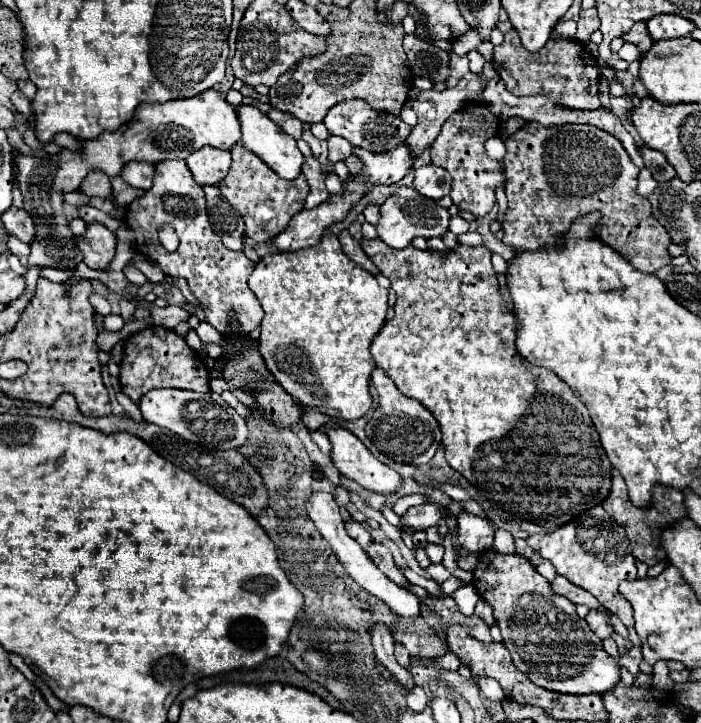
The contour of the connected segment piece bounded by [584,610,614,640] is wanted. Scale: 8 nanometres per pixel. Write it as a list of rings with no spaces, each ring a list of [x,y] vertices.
[[[592,610],[592,612],[588,612],[588,616],[584,618],[586,622],[588,622],[588,626],[590,626],[590,630],[600,638],[600,640],[604,640],[604,638],[608,638],[608,636],[612,636],[612,626],[608,626],[608,616],[604,614],[604,612],[596,612],[596,610]]]

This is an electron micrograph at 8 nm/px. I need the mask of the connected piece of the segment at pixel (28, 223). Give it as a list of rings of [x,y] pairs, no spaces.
[[[12,206],[8,212],[2,214],[2,222],[4,226],[22,242],[32,242],[34,238],[34,222],[32,218],[22,210],[22,208],[16,208]]]

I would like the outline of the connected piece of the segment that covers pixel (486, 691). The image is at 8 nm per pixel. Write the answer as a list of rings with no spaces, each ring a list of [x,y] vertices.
[[[480,678],[480,692],[486,698],[490,698],[492,702],[502,702],[504,700],[502,687],[493,678]]]

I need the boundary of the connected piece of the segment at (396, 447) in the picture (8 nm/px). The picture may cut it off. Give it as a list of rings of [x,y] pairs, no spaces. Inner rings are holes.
[[[378,368],[372,372],[372,384],[378,390],[378,408],[372,412],[372,418],[366,424],[366,436],[384,456],[392,458],[394,462],[412,466],[428,464],[440,448],[440,426],[436,418],[418,400],[406,398],[402,392],[398,392],[394,382]]]

